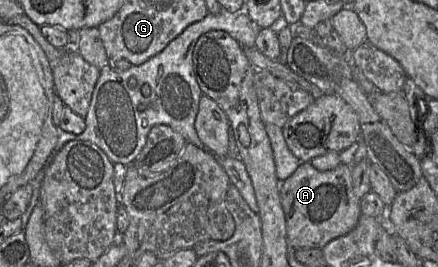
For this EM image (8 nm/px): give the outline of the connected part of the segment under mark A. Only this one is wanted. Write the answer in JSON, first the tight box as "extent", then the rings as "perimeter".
{"extent":[280,162,362,250],"perimeter":[[[310,162],[301,163],[295,173],[281,183],[280,198],[286,219],[287,242],[292,250],[322,250],[332,240],[351,232],[362,215],[361,200],[355,196],[353,190],[350,165],[340,164],[330,171],[318,171]]]}

